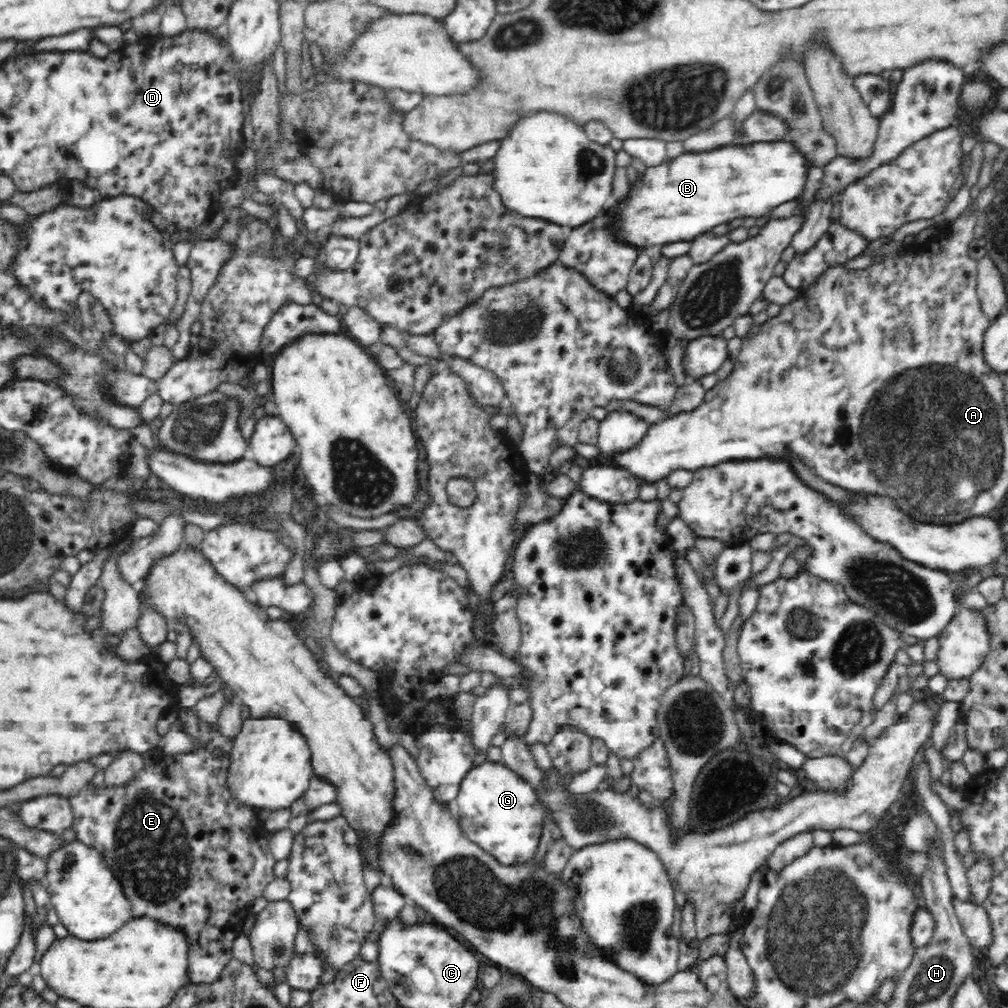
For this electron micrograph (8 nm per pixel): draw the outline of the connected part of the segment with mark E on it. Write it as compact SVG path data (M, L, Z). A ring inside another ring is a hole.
M206 720L198 721L198 732L196 734L198 734L198 739L202 743L202 746L196 752L169 755L158 749L154 756L152 756L154 762L150 766L144 765L131 779L128 779L128 782L116 786L104 784L101 787L96 787L90 781L90 783L80 789L75 795L67 797L67 802L70 803L71 812L73 813L71 828L76 832L76 840L102 853L106 864L108 864L108 868L122 882L126 896L132 902L132 914L136 918L148 916L148 918L152 918L152 920L156 920L156 922L182 933L186 937L185 941L188 946L188 982L192 984L212 984L212 982L218 980L226 963L233 957L231 948L233 940L239 936L236 928L238 928L240 920L246 918L246 914L250 912L250 907L252 908L253 906L253 901L262 896L262 890L266 888L266 884L270 884L274 880L275 874L273 869L277 861L273 858L272 853L267 847L266 836L268 836L268 832L266 832L266 826L264 828L260 824L260 820L258 822L254 808L236 799L234 791L228 787L228 768L230 768L230 756L234 754L235 736L222 734L218 723L206 722ZM216 748L223 750L221 756L214 756L212 754Z

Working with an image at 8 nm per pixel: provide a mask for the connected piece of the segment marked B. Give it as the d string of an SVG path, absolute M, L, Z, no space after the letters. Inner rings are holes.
M786 140L733 143L708 152L686 151L662 164L647 167L638 182L631 184L628 196L608 210L608 214L612 216L610 226L620 244L628 244L638 251L682 240L690 242L720 224L726 224L735 218L769 215L775 206L799 198L807 182L809 168L803 156Z

